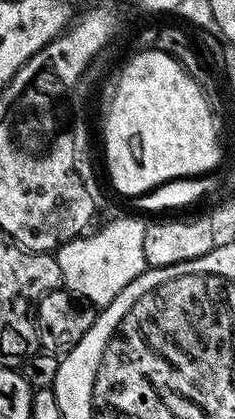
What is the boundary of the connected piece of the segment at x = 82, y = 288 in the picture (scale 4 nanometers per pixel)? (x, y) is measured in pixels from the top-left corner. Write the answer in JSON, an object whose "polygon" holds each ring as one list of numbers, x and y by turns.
{"polygon":[[118,217,103,229,95,228,81,237,73,237,58,246,56,256,62,272,62,284,75,297,95,306,104,307,132,279,145,273,148,266,144,259,144,235,147,222,138,217]]}

